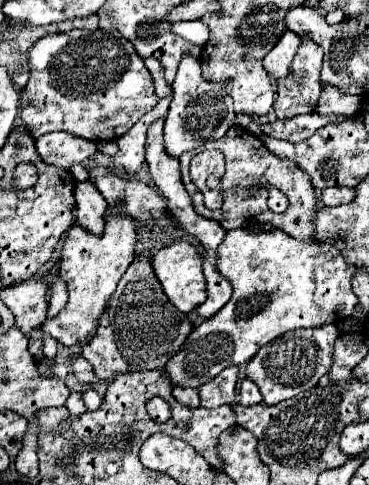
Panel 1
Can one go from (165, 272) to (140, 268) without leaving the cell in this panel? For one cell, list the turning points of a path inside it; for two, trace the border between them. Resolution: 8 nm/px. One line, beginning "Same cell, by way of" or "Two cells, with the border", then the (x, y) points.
Two cells, with the border (151, 255), (152, 268), (164, 289), (164, 294), (166, 294), (168, 300), (178, 310), (187, 314)

